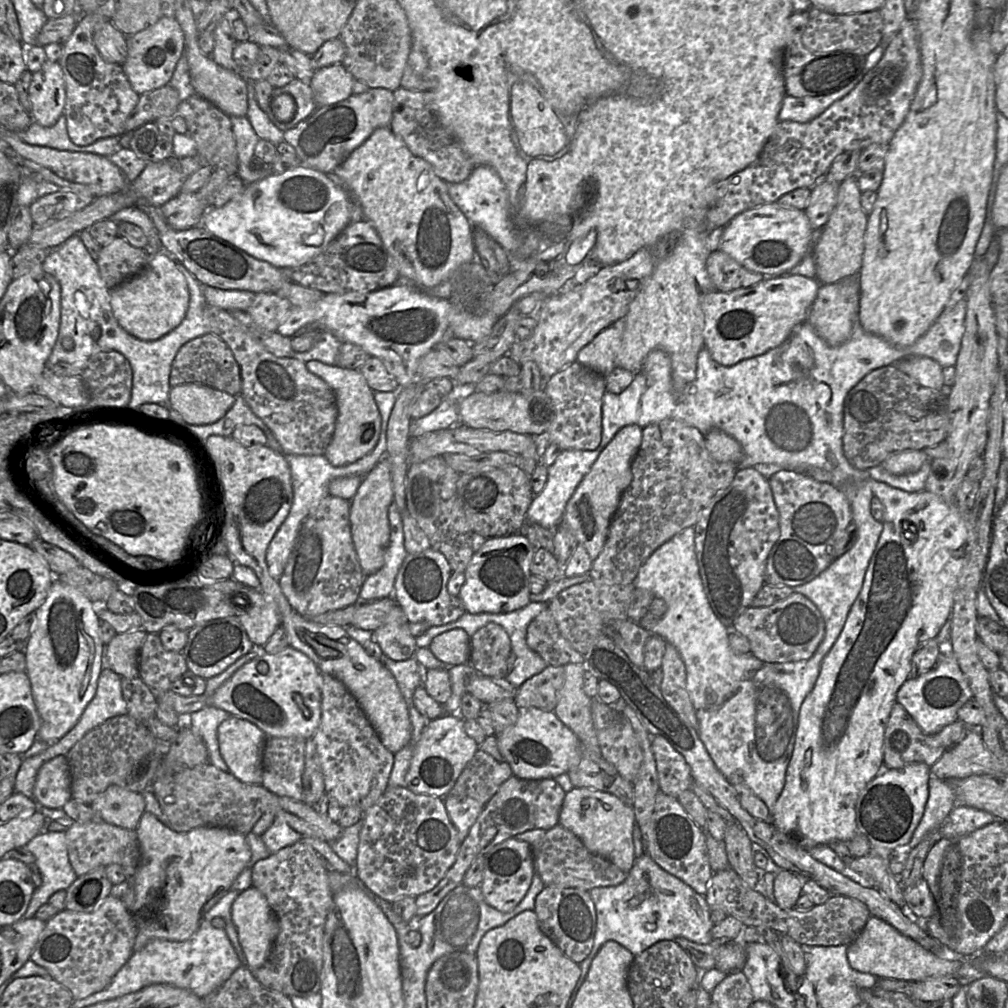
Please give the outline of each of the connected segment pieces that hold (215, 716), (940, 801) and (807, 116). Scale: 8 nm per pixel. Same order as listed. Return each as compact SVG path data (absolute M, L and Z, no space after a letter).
M212 705L189 716L189 727L207 747L209 763L223 772L230 772L230 769L221 756L217 732L219 725L230 716L229 712Z
M931 773L929 778L928 798L924 812L912 834L908 846L911 849L914 848L927 835L936 832L937 829L940 838L955 839L968 835L975 830L994 822L995 820L996 817L989 812L969 806L956 805L956 797L951 784L937 778Z
M860 81L849 83L849 85L828 95L815 97L793 97L786 95L783 98L778 119L779 121L808 122L824 112L835 101L849 94Z

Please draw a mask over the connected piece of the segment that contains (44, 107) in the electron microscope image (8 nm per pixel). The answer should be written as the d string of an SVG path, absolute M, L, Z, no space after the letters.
M47 59L38 71L32 72L29 99L33 121L44 127L53 126L57 122L63 114L66 100L64 75L58 61Z

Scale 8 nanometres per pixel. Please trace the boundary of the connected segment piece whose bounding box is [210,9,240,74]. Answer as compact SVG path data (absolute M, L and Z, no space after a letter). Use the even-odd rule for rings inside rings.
M231 9L218 22L213 32L215 45L210 58L221 67L239 74L239 65L233 59L233 49L238 41L232 31L232 21L238 18L237 11Z

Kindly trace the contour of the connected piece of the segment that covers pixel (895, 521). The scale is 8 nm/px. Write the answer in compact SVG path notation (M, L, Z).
M866 473L866 480L874 496L878 497L884 505L883 531L870 559L862 589L849 611L843 630L831 650L824 657L816 683L800 707L796 739L792 757L786 770L784 788L771 815L771 824L793 843L805 850L810 850L817 845L828 845L834 840L851 840L857 834L855 804L864 787L884 769L884 732L892 707L896 703L897 691L909 678L914 653L926 641L936 638L943 625L950 619L958 581L971 551L971 523L968 521L967 515L955 503L945 501L940 496L926 490L921 492L903 491L871 478L868 473Z

